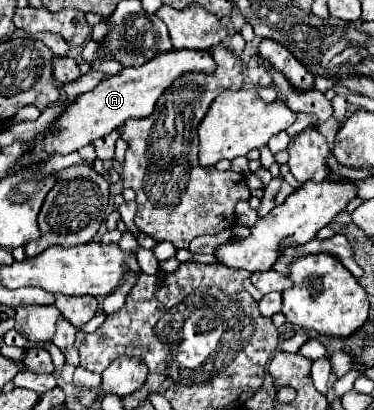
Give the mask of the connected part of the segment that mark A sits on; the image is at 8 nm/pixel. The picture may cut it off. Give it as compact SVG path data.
M169 50L165 54L157 54L157 58L147 60L139 68L123 68L117 76L109 76L103 82L99 82L93 90L81 94L75 98L75 102L69 104L69 108L57 118L55 128L59 130L57 136L45 136L37 146L19 162L19 166L29 166L33 162L45 160L51 152L59 154L69 154L79 150L81 146L107 136L111 130L119 128L125 124L129 118L147 118L153 114L157 100L161 94L185 72L203 72L203 74L213 74L215 70L213 56L207 50Z

